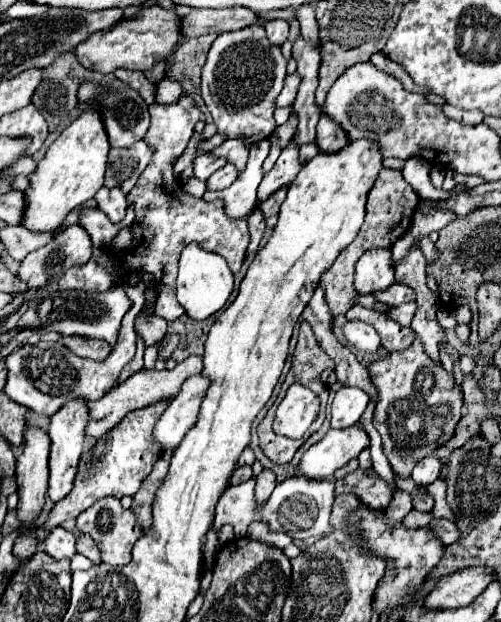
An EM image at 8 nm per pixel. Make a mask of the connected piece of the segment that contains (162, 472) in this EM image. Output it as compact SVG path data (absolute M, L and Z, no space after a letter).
M165 452L165 454L155 462L151 474L143 480L141 488L139 488L137 494L133 496L131 510L133 510L133 514L137 516L137 520L139 520L139 524L141 524L143 530L149 530L149 528L151 528L151 522L153 522L151 506L153 506L153 500L155 500L155 492L157 492L157 488L161 486L161 482L163 482L165 476L167 476L169 462L171 462L171 452Z

